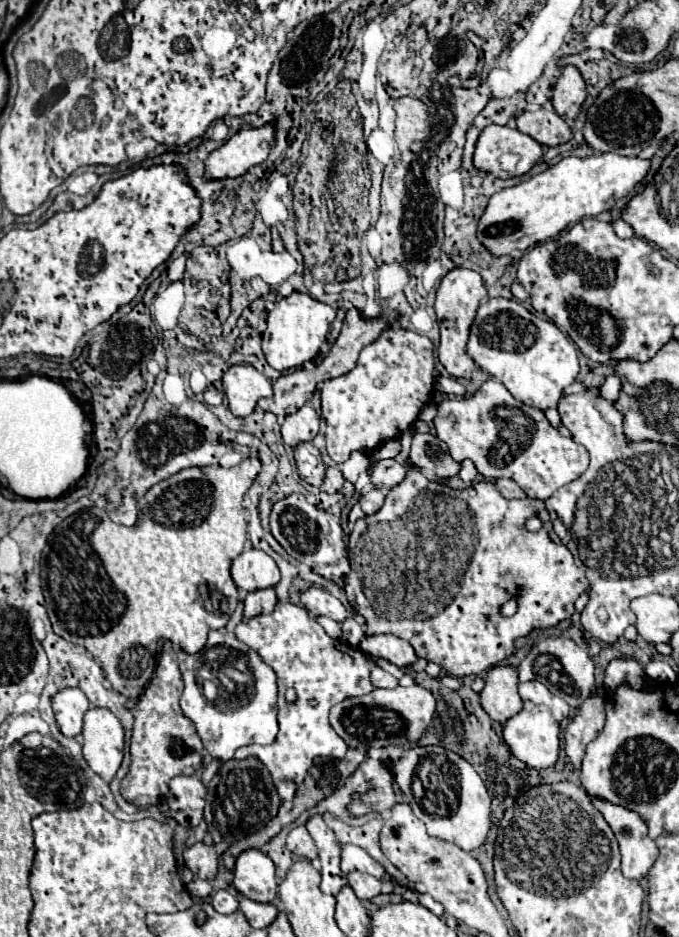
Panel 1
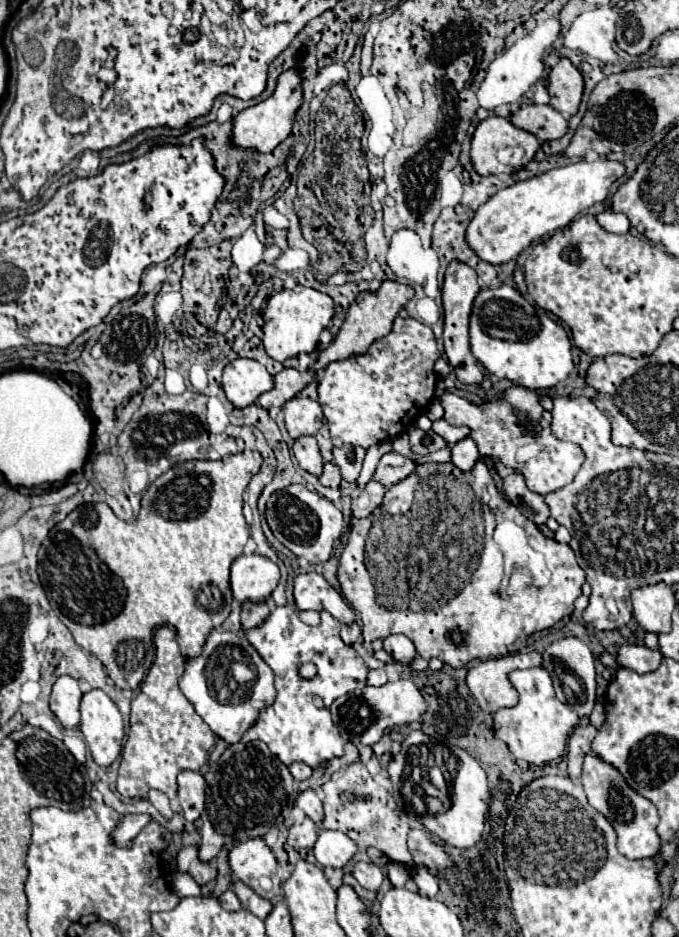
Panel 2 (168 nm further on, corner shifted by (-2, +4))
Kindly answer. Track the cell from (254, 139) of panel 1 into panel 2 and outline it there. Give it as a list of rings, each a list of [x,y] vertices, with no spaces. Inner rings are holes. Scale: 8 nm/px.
[[[288,69],[288,71],[280,73],[276,89],[274,89],[274,93],[268,99],[264,99],[260,103],[256,103],[256,105],[240,111],[234,117],[234,135],[232,135],[232,141],[238,147],[254,147],[260,153],[270,153],[276,145],[280,145],[290,135],[296,111],[300,109],[300,101],[302,101],[300,69]]]

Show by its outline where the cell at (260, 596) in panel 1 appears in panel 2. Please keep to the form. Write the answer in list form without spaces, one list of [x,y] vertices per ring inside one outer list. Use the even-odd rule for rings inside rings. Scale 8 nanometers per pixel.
[[[244,603],[244,605],[242,605],[242,617],[240,617],[242,631],[248,631],[248,629],[254,629],[256,625],[262,625],[266,617],[268,617],[268,607],[266,607],[266,603],[260,603],[260,605]]]

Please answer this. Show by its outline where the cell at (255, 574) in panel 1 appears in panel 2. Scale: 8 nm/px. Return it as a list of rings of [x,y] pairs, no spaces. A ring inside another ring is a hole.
[[[242,555],[234,559],[230,573],[230,589],[238,603],[264,603],[276,589],[280,569],[268,557]]]

